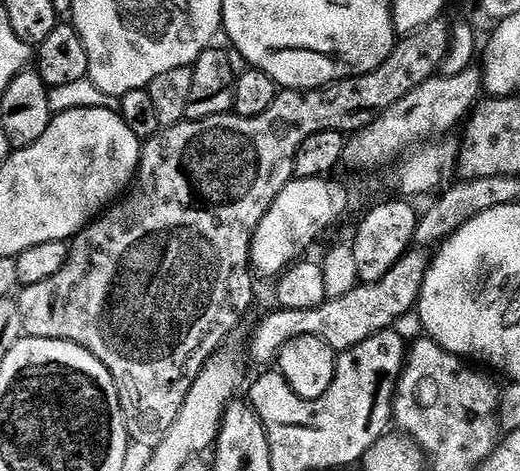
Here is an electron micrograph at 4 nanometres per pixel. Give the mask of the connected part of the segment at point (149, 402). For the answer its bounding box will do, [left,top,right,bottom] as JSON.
[20,19,451,451]

